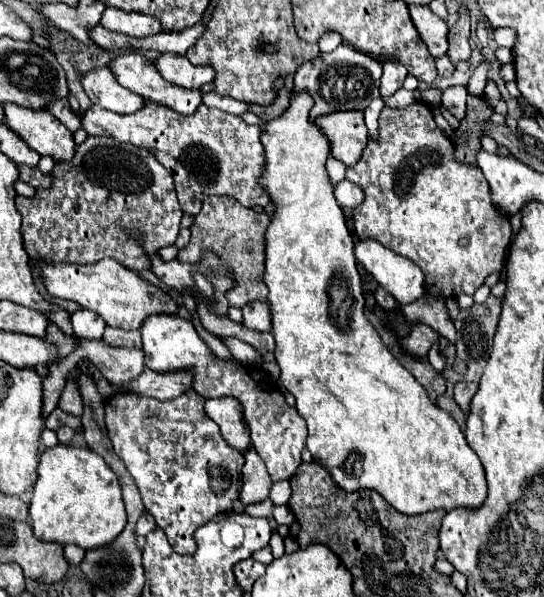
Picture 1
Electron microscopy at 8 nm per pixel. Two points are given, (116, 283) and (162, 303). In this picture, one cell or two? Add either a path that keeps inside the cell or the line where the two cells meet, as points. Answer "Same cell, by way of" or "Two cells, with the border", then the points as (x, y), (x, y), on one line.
Same cell, by way of (147, 303), (152, 308)

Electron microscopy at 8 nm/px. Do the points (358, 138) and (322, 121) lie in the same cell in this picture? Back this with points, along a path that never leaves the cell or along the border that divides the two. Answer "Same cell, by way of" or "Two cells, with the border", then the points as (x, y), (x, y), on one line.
Same cell, by way of (341, 129)

